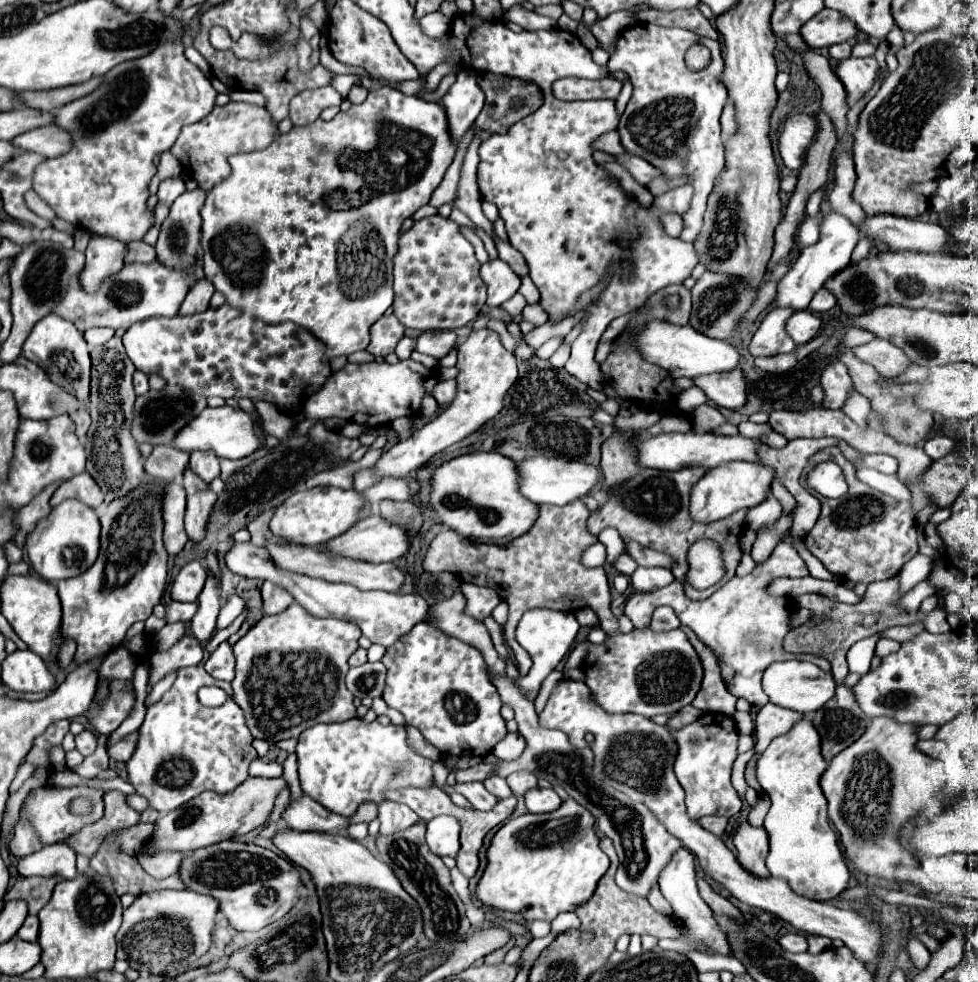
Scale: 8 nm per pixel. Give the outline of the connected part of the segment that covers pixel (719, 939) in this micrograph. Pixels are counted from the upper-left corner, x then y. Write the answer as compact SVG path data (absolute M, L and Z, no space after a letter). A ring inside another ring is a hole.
M679 849L671 857L667 867L661 871L661 875L659 875L661 893L671 903L673 911L677 911L677 917L685 919L685 927L689 929L689 937L687 939L679 939L679 941L661 939L658 942L658 946L661 949L673 951L699 949L699 951L713 951L713 953L729 953L729 949L725 947L725 935L721 935L721 931L717 931L717 921L713 919L713 911L707 907L707 903L697 893L695 875L697 875L695 873L695 855L691 851L687 851L687 849ZM693 941L697 941L697 943L693 943Z

